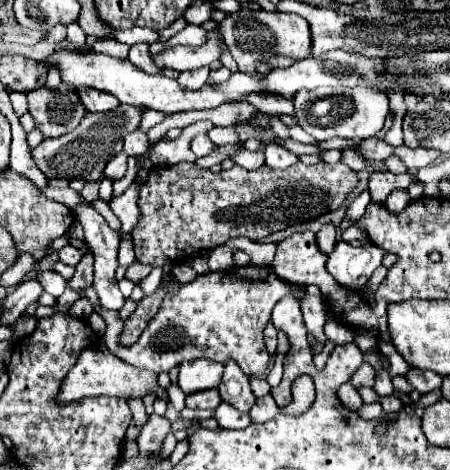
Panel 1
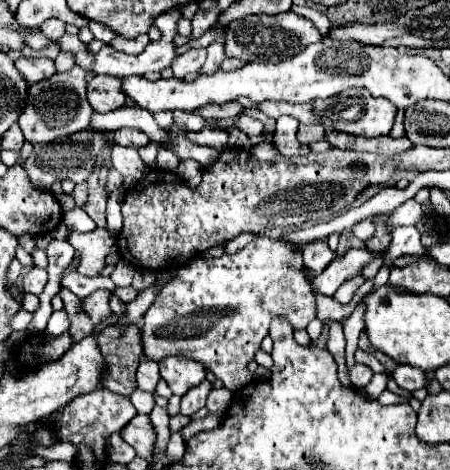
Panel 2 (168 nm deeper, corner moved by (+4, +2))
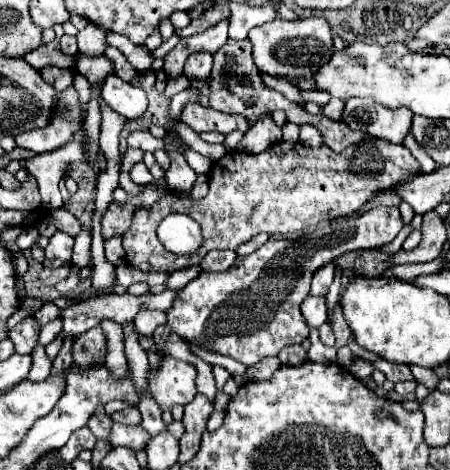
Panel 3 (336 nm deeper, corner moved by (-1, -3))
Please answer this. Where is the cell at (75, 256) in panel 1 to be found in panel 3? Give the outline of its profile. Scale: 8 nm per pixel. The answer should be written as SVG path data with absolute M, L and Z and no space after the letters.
M56 230L54 236L50 238L48 246L46 246L44 266L46 268L60 268L64 264L70 264L72 246L74 246L74 238L62 230Z

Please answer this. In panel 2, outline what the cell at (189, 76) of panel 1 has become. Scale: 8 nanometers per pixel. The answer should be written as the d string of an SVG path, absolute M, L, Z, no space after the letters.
M189 49L187 53L175 57L175 61L171 63L171 69L175 73L175 77L185 77L187 73L197 73L199 67L205 63L207 51L205 49Z

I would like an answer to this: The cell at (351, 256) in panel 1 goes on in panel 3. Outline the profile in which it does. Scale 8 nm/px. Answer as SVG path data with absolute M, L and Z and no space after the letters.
M308 296L302 302L302 314L308 322L310 328L318 328L328 320L328 304L326 304L326 296L324 298L316 298L316 296Z

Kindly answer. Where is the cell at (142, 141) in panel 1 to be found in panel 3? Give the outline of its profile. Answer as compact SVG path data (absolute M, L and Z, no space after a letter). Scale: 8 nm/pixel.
M134 130L128 134L128 146L130 148L142 148L144 152L156 152L164 148L162 138L154 138L148 130Z

